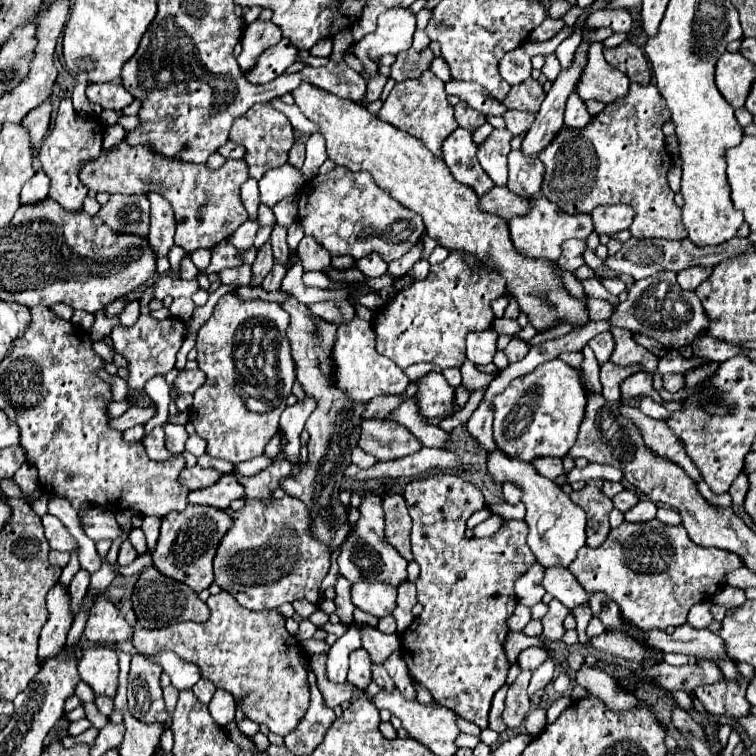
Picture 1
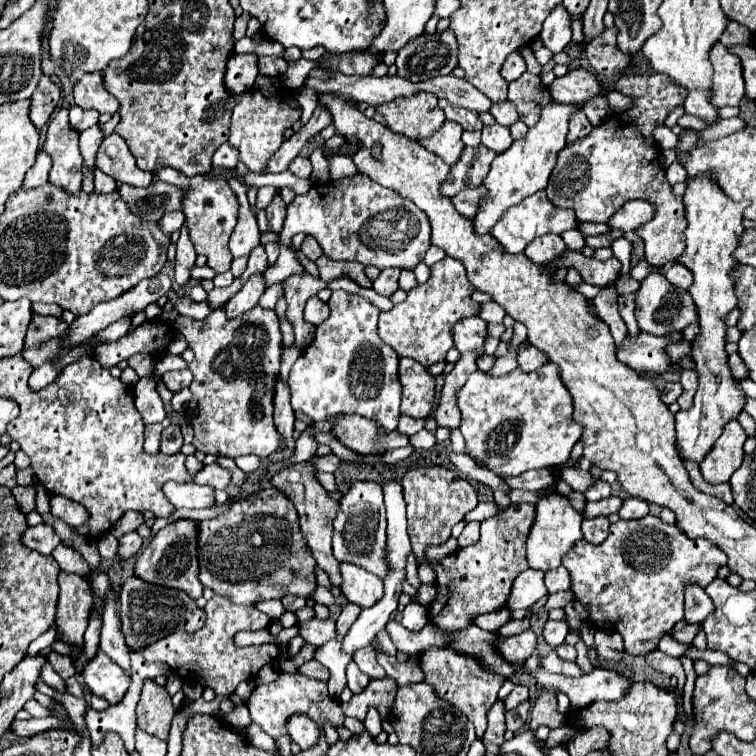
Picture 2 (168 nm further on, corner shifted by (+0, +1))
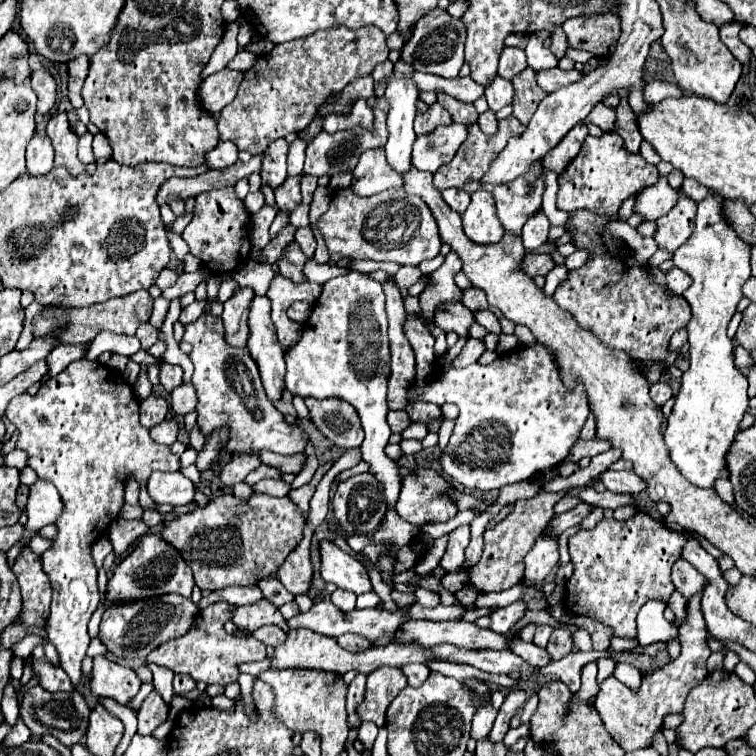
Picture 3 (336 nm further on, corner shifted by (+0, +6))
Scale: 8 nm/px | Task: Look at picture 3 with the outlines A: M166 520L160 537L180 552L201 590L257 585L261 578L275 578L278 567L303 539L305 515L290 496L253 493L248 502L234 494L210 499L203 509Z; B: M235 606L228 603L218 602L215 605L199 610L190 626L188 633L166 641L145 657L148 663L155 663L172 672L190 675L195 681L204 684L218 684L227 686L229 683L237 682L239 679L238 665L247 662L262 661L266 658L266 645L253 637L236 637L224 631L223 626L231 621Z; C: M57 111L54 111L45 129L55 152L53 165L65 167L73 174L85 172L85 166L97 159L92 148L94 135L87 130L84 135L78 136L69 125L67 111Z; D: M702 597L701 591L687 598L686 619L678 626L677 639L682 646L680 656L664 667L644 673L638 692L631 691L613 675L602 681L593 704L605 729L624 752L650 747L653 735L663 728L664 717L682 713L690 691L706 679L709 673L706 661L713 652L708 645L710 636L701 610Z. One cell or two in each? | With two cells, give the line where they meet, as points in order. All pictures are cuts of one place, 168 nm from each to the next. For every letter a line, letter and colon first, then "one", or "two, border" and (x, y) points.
A: one
B: one
C: two, border (79, 136), (76, 153), (84, 166)
D: one

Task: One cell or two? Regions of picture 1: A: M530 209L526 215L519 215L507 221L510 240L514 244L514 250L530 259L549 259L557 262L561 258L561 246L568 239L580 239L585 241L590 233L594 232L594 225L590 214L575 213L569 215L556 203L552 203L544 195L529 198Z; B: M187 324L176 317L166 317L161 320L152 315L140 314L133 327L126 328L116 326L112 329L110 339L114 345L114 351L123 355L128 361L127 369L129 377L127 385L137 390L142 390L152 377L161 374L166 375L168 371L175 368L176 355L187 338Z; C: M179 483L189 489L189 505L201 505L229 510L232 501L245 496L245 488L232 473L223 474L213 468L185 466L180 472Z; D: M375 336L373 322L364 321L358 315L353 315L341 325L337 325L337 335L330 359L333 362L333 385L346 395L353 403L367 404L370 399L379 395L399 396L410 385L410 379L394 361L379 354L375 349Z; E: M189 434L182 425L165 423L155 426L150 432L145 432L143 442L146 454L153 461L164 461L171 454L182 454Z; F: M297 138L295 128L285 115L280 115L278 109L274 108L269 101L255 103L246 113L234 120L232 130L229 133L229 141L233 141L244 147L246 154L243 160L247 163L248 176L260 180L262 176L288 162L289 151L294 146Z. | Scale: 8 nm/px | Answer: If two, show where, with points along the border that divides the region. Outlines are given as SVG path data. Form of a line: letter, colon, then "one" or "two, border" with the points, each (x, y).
A: one
B: one
C: two, border (222, 473), (212, 484), (203, 488), (189, 490)
D: one
E: two, border (163, 426), (164, 446), (171, 453)
F: one

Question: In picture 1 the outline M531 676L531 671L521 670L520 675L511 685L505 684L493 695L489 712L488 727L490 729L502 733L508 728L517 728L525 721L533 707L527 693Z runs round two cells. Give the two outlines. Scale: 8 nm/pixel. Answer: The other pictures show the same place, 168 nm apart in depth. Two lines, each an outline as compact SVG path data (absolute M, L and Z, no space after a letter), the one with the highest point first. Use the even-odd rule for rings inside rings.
M521 670L516 680L508 686L505 698L505 708L502 714L504 724L510 729L517 728L525 721L528 712L532 710L527 693L528 685L532 676L529 670Z
M505 684L502 688L500 688L499 691L497 691L497 693L495 693L495 695L493 695L491 709L489 712L488 727L497 733L502 733L509 728L504 724L504 721L502 720L508 686L508 684Z

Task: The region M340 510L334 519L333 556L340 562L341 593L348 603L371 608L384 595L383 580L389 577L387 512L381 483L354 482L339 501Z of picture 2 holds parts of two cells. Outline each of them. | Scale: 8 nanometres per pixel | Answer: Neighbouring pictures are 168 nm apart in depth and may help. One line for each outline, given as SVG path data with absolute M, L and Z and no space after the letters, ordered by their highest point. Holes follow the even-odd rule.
M354 482L339 501L340 510L334 519L333 556L340 563L350 563L371 572L383 581L389 577L387 512L381 483Z
M340 563L340 573L341 593L347 598L348 603L364 609L371 608L382 599L384 584L378 576L350 563Z

